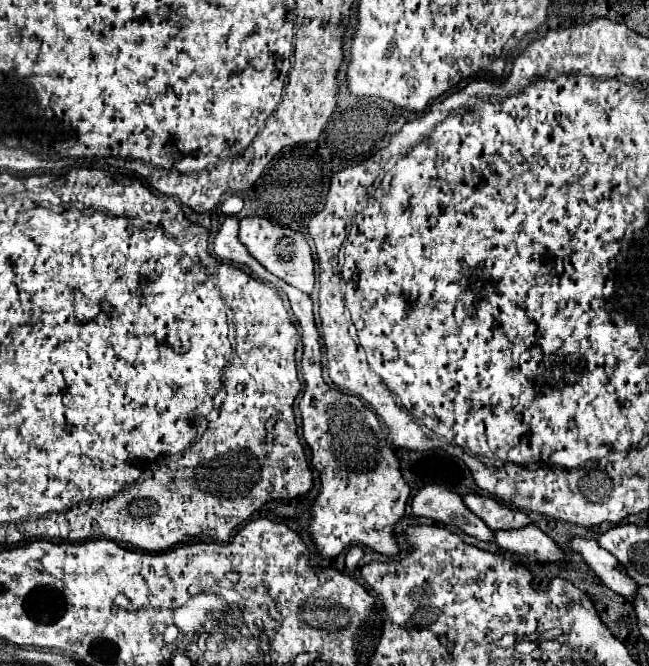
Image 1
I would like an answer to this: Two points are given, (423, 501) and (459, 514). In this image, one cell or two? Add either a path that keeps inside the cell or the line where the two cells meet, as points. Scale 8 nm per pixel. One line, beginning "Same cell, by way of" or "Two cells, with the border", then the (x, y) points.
Same cell, by way of (445, 503)

